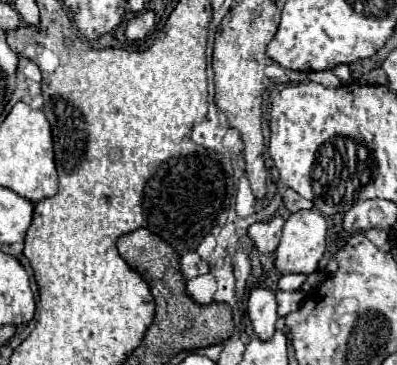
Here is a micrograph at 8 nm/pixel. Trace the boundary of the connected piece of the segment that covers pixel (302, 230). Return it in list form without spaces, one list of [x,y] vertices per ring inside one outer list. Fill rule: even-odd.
[[[301,210],[287,218],[283,226],[281,242],[275,250],[275,270],[277,274],[311,274],[317,270],[319,260],[327,246],[327,220],[317,210]]]

